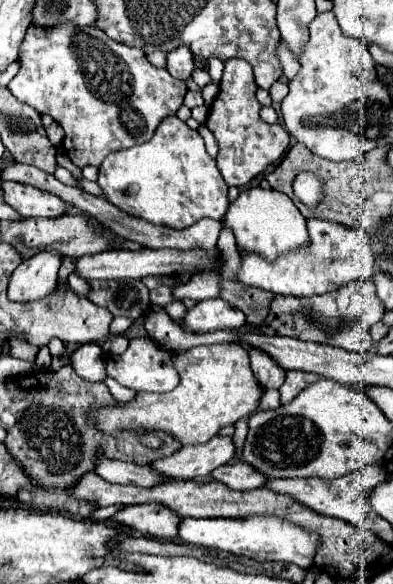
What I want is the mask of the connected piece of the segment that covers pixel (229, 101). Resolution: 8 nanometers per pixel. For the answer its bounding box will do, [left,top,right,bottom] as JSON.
[206,60,290,186]

